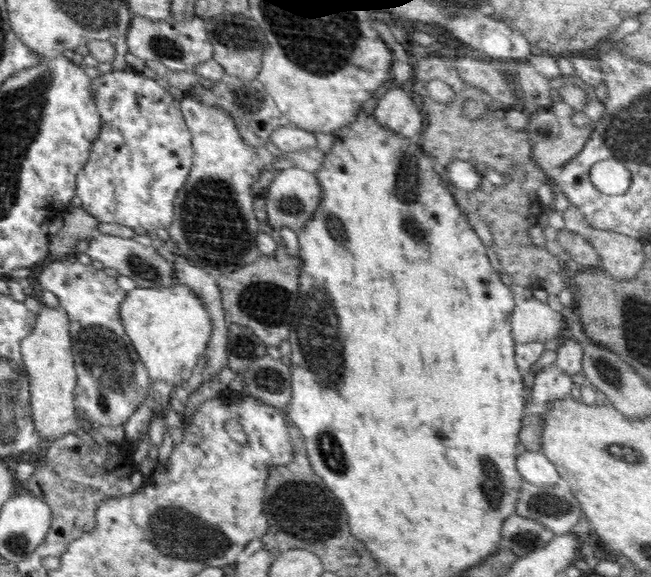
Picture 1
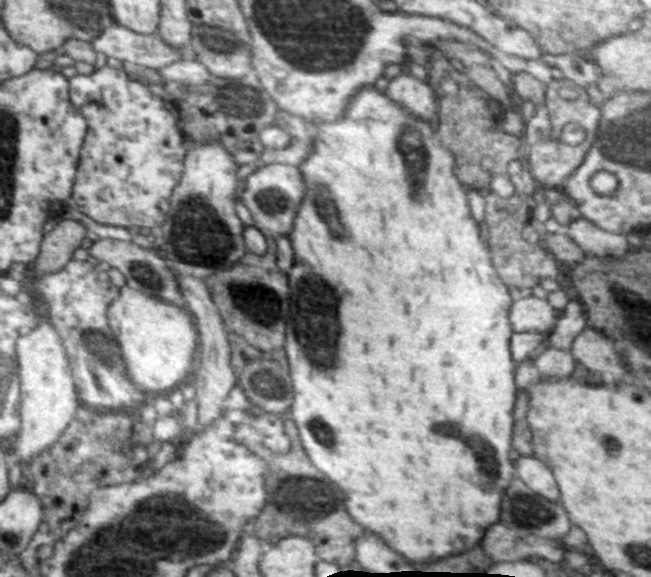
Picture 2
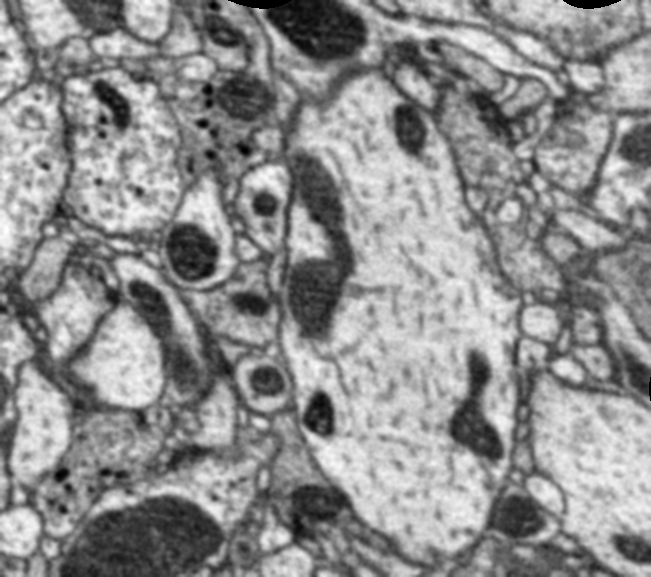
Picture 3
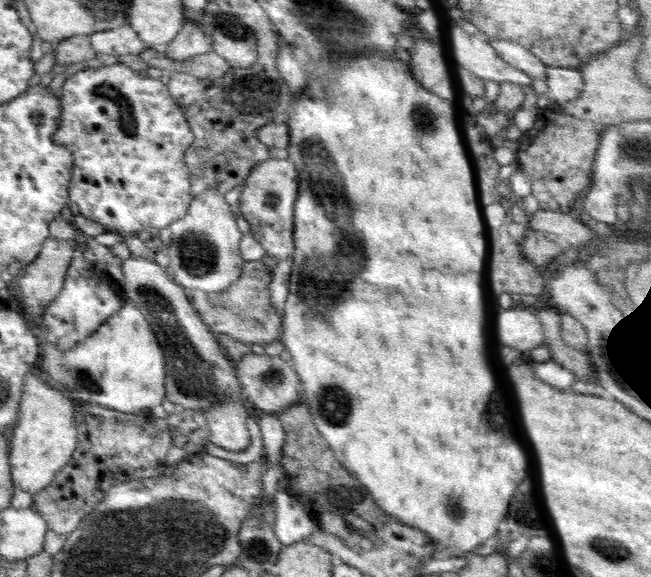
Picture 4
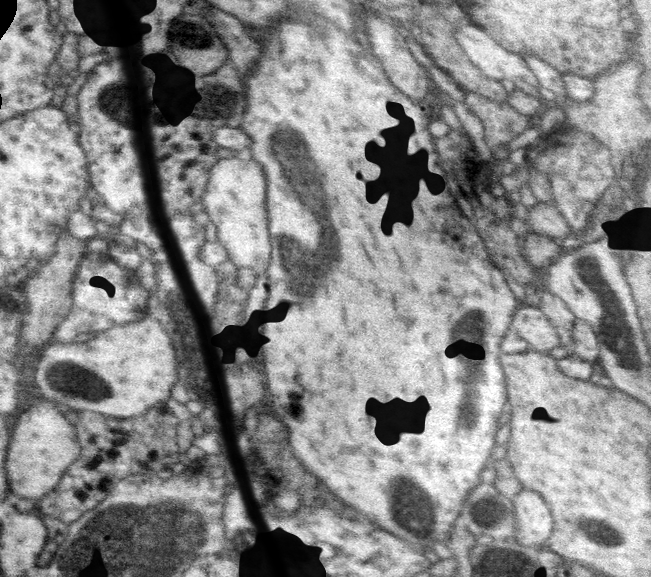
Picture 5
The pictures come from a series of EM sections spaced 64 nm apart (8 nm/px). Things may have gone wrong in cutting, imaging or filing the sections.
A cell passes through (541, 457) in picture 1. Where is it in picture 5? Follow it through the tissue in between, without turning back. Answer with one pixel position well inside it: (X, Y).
(535, 524)

